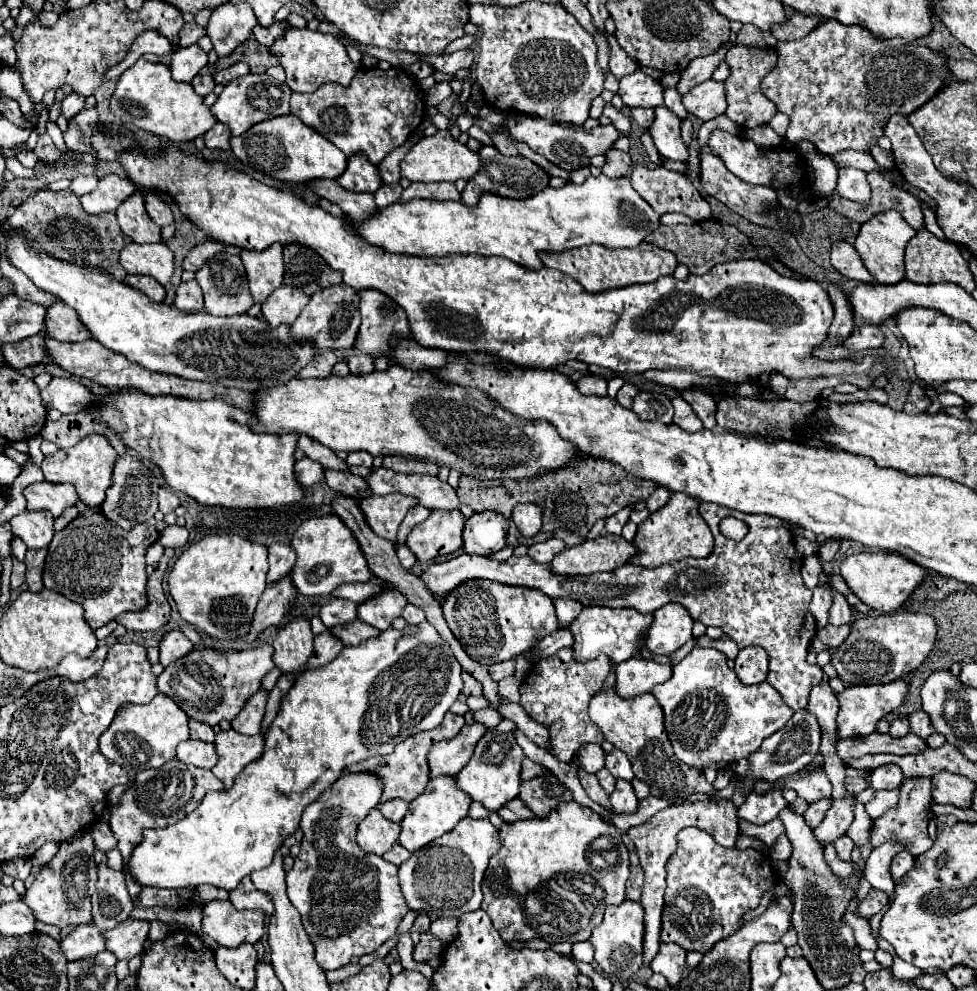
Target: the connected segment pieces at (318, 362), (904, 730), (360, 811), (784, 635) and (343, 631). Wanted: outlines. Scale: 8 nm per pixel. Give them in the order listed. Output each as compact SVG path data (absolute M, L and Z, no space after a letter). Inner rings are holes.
M321 351L317 355L317 359L313 359L313 363L307 363L303 369L301 369L301 379L307 379L307 377L329 377L331 375L331 369L333 365L337 363L337 355L333 351Z
M899 717L899 719L895 719L895 721L891 723L889 735L893 735L893 737L903 737L903 735L907 735L907 733L909 733L909 721L907 721L907 717Z
M367 771L357 775L341 775L325 795L321 795L315 803L311 803L301 819L301 853L297 857L297 867L287 873L287 897L301 913L301 921L305 931L309 933L315 945L317 963L329 971L347 965L353 957L363 957L381 947L387 939L391 939L397 931L401 917L409 911L403 893L399 889L397 867L383 857L367 853L355 843L355 831L359 821L379 803L381 799L381 779L377 775L369 775Z
M701 503L699 511L715 535L715 549L707 559L681 559L657 569L627 563L615 571L573 577L557 575L549 565L541 565L529 559L529 555L513 555L507 561L497 561L463 553L449 561L429 565L421 573L421 581L427 583L433 595L447 595L467 579L491 579L507 585L539 589L551 599L569 597L581 605L633 607L641 613L653 613L665 603L679 603L689 609L695 621L701 621L707 627L721 627L739 647L763 647L769 655L767 683L781 693L787 707L793 711L805 709L811 689L823 679L823 671L819 665L809 665L805 659L817 633L817 621L813 621L813 613L809 611L813 591L805 587L801 577L803 555L795 549L793 527L797 525L769 515L733 511L715 503ZM727 515L747 523L749 533L741 541L727 539L719 531L719 523Z
M355 619L353 623L341 625L341 627L333 627L331 629L333 635L337 635L345 645L361 645L363 641L377 637L381 631L375 631L375 627L369 627L367 623L361 623L359 619Z

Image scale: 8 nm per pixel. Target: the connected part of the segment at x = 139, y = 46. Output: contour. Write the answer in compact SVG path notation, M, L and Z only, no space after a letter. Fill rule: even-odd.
M143 31L135 41L133 47L129 49L127 57L121 61L121 65L117 65L115 69L107 71L107 81L115 81L119 79L121 71L125 71L129 65L133 65L139 57L147 55L147 53L155 53L155 55L169 55L173 51L173 45L169 43L169 39L165 35L161 35L161 31Z

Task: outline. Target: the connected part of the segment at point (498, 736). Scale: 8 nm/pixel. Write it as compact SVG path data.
M485 733L483 739L479 739L473 757L469 763L463 767L463 771L457 773L457 785L465 793L471 795L473 801L483 803L489 811L497 811L501 805L507 801L515 799L519 795L519 785L521 785L521 761L525 753L517 745L513 733Z

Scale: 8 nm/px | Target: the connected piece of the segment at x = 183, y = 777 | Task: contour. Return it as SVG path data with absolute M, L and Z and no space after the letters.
M173 759L169 763L165 763L159 769L147 769L147 771L139 771L135 775L135 783L133 787L129 787L119 803L115 807L111 807L111 819L109 819L109 827L115 835L115 839L119 841L117 849L121 851L123 857L123 873L126 878L126 885L132 899L136 899L141 891L141 886L133 879L128 870L129 855L133 851L133 847L137 847L137 843L141 843L141 835L145 829L157 829L157 827L169 827L173 823L177 823L183 815L185 815L185 805L191 801L191 811L201 803L201 799L205 797L207 791L223 791L223 783L205 769L193 767L193 765L185 765L179 759Z

